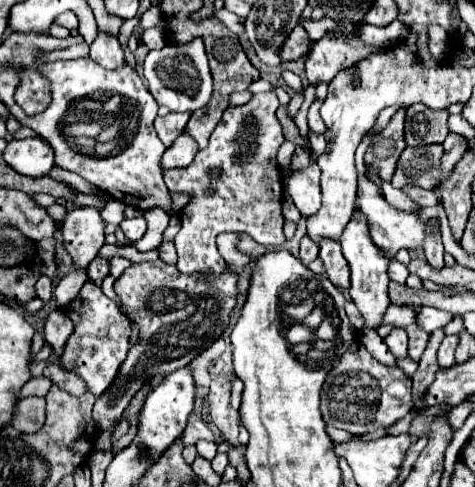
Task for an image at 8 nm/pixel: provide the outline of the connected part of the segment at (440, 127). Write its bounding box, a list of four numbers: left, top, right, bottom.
[404,104,448,146]

